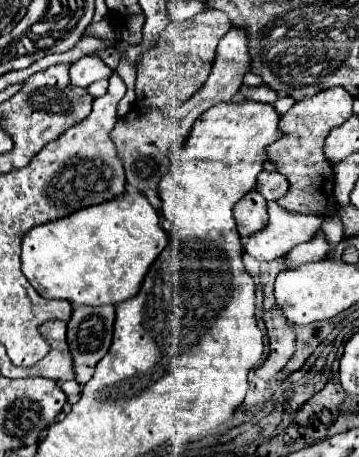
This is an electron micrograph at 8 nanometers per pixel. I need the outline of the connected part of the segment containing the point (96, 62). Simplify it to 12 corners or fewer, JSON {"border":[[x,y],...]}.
{"border":[[85,55],[71,65],[71,83],[89,87],[109,79],[101,57]]}

